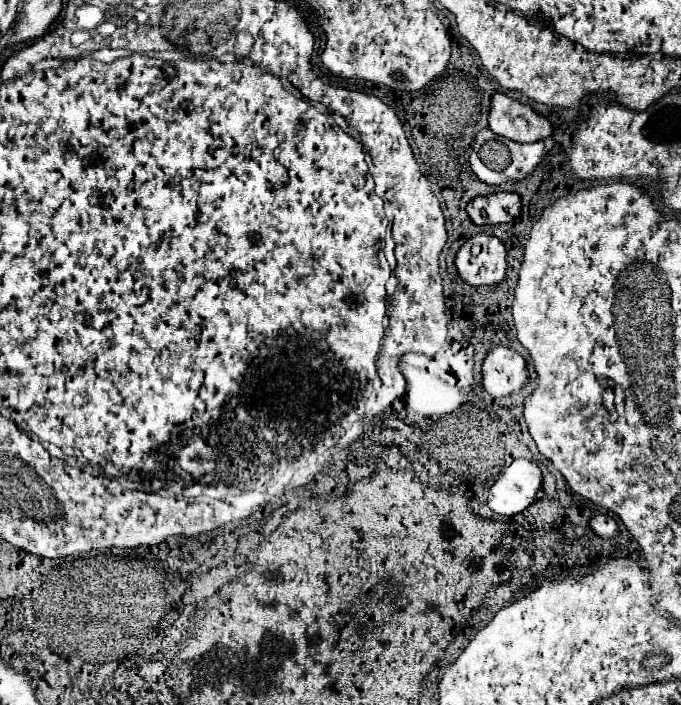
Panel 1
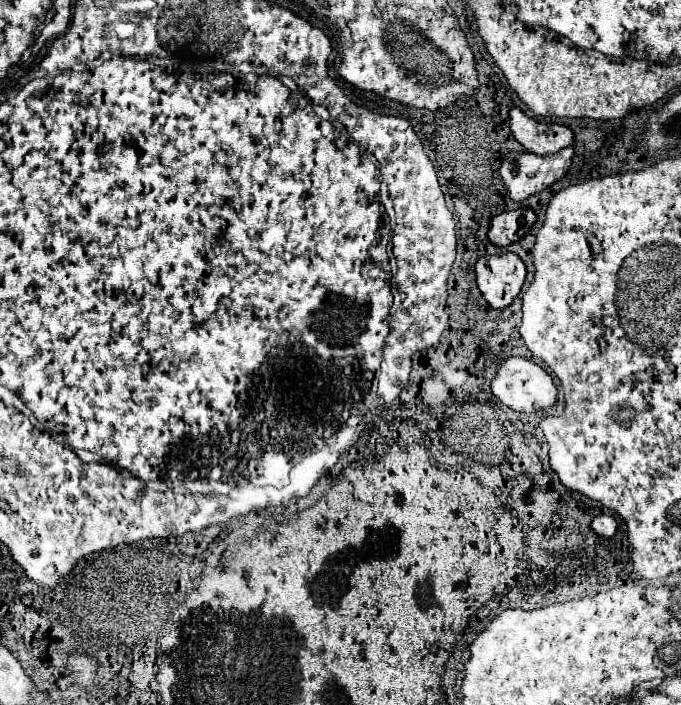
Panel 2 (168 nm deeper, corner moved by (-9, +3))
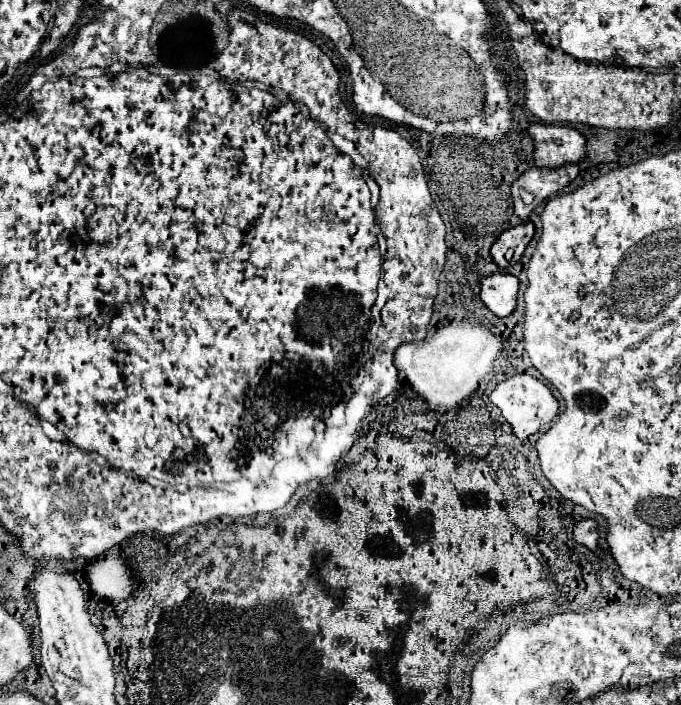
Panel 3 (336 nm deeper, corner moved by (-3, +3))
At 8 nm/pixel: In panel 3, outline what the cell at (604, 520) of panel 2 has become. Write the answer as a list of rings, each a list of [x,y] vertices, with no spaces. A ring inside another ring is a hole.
[[[584,519],[580,523],[576,523],[574,527],[574,539],[588,547],[590,551],[594,551],[598,547],[598,539],[600,539],[600,531],[598,531],[598,523],[594,519]]]

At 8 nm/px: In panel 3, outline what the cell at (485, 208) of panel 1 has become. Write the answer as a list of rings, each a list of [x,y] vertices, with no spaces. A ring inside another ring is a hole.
[[[526,221],[526,223],[518,225],[518,227],[512,227],[512,229],[504,231],[504,233],[500,235],[500,239],[492,245],[490,255],[492,255],[492,259],[496,261],[496,265],[498,265],[500,269],[506,269],[506,267],[510,267],[510,263],[506,263],[504,253],[506,253],[508,249],[514,249],[514,251],[516,251],[514,259],[520,259],[532,237],[534,237],[534,225],[532,225],[530,221]]]

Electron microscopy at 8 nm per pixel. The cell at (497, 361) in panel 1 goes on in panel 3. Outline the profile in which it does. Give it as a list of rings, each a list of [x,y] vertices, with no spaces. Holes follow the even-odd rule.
[[[520,373],[520,375],[514,375],[514,377],[502,381],[490,393],[490,401],[500,409],[502,417],[510,423],[512,433],[518,439],[528,439],[530,435],[542,431],[558,415],[558,401],[550,393],[550,389],[542,381],[538,381],[536,377],[530,377],[526,373]]]

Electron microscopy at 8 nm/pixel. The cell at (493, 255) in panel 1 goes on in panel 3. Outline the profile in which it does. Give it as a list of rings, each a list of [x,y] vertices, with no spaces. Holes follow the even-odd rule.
[[[494,273],[482,277],[482,301],[496,317],[508,317],[516,309],[516,293],[518,293],[518,279],[510,273]]]

